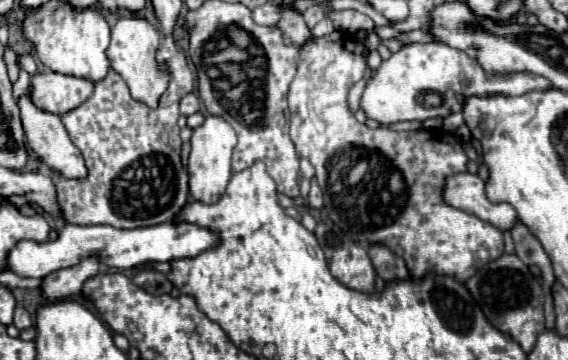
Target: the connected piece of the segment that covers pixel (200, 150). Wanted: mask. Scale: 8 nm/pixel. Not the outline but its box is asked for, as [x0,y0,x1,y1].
[189,115,237,203]

